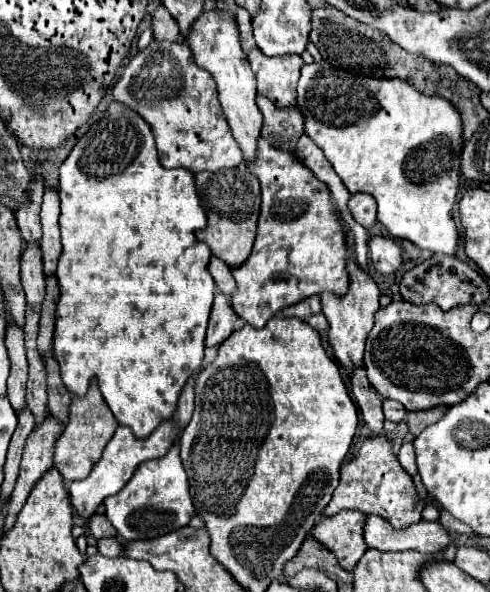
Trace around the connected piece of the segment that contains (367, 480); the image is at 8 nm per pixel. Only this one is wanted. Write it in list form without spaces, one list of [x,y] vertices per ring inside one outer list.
[[[373,435],[363,441],[357,457],[341,467],[339,487],[333,493],[331,503],[323,515],[335,515],[343,509],[359,509],[363,513],[375,513],[387,519],[395,529],[405,529],[421,521],[421,511],[425,503],[419,499],[411,475],[399,465],[395,453],[391,451],[391,441],[381,435]]]

